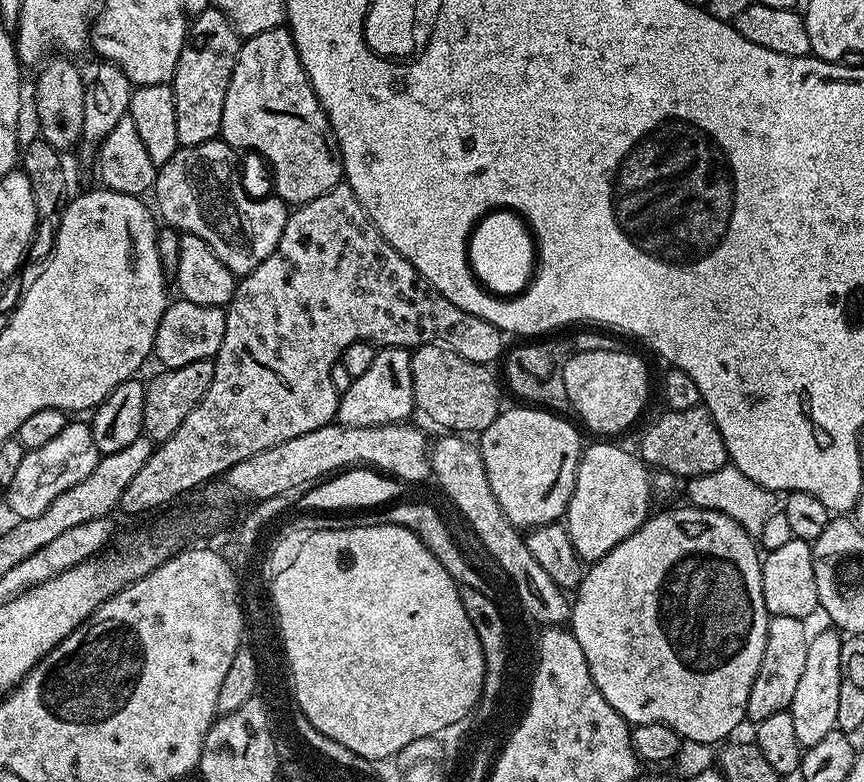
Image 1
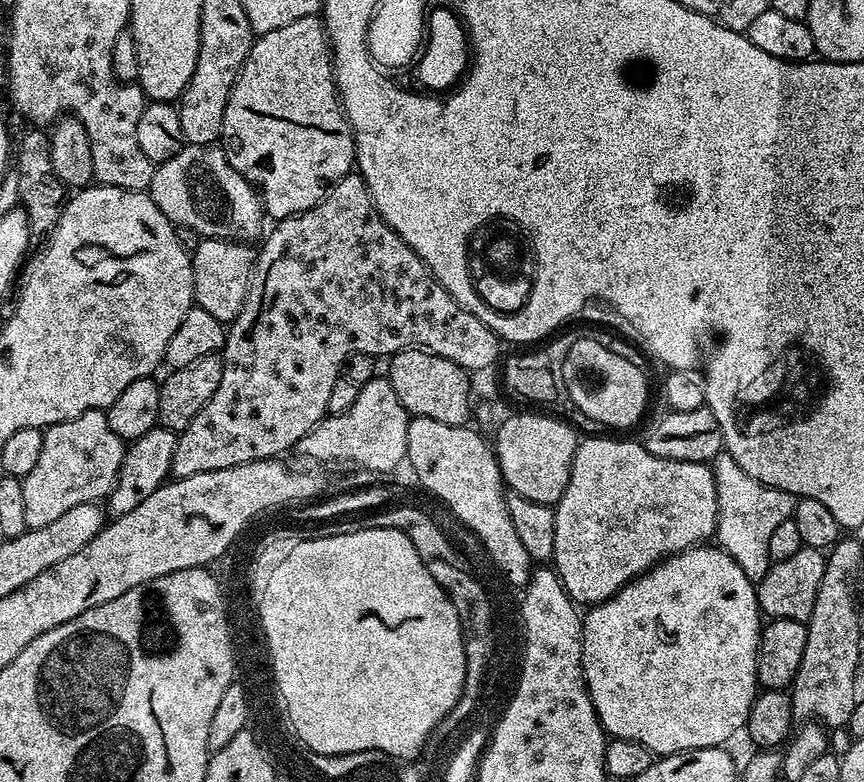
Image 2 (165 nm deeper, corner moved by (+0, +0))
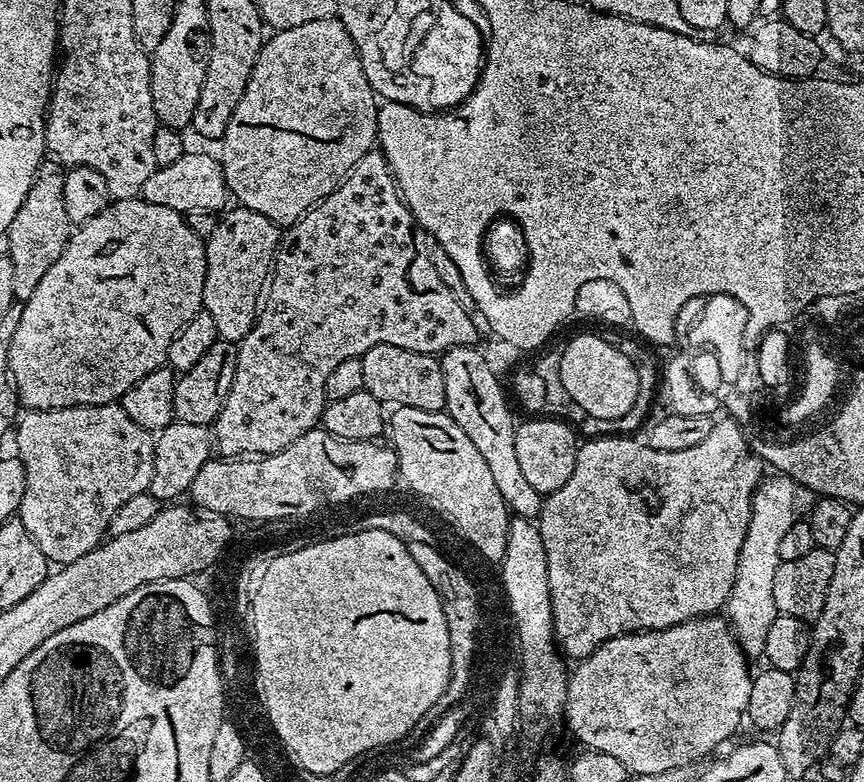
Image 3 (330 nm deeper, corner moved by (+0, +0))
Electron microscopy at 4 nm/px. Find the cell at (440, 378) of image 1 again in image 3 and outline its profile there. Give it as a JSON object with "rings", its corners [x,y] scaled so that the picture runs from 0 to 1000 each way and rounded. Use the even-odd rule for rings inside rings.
{"rings":[[[439,440],[416,457],[419,463],[421,500],[433,504],[446,519],[483,522],[494,527],[515,526],[516,491],[509,462],[494,450],[470,448],[465,442]]]}

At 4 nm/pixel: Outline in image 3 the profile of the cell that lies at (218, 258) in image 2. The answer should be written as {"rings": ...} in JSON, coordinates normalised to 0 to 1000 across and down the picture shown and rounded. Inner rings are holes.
{"rings":[[[273,263],[270,265],[270,267],[270,271],[260,270],[258,275],[253,277],[253,280],[256,279],[256,281],[247,289],[245,298],[240,298],[238,302],[238,311],[236,313],[236,318],[238,320],[238,361],[236,362],[236,370],[234,371],[234,381],[236,382],[234,394],[235,398],[241,399],[243,402],[243,407],[248,407],[250,428],[251,431],[253,431],[253,434],[275,437],[280,432],[285,432],[285,427],[294,417],[297,398],[303,387],[303,375],[307,372],[308,359],[315,347],[315,334],[318,332],[319,318],[324,315],[324,304],[326,297],[317,283],[315,283],[313,279],[308,279],[303,274],[299,274],[294,269],[289,269],[288,266],[284,266],[281,263]]]}

